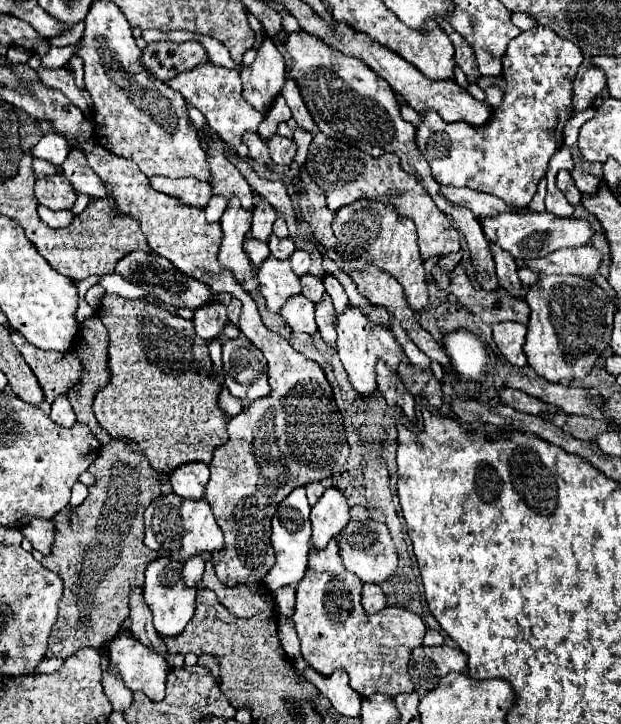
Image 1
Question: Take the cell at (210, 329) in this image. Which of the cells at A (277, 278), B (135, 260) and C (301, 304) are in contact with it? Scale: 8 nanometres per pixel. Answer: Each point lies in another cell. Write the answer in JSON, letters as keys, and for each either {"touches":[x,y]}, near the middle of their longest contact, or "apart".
{"A":"apart","B":{"touches":[204,306]},"C":"apart"}

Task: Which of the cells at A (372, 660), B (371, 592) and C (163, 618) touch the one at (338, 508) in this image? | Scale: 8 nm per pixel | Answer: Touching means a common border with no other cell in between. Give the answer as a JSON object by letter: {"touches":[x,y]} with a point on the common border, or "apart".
{"A":{"touches":[325,547]},"B":"apart","C":"apart"}

